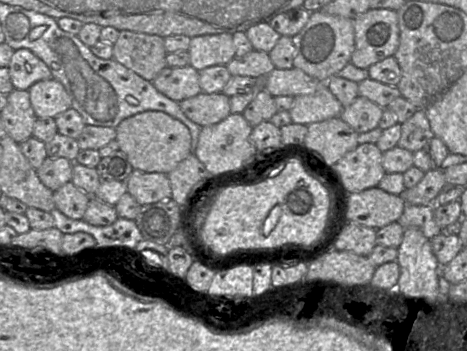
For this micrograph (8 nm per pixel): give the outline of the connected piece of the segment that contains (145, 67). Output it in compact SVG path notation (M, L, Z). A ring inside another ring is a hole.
M119 31L113 59L152 82L166 64L164 38L142 32Z

